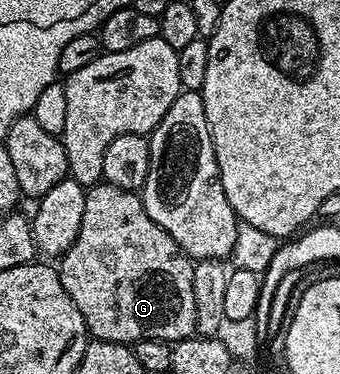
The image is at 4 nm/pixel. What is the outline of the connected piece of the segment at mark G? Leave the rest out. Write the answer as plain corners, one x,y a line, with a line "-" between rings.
106,182
87,188
85,214
81,214
81,230
77,242
69,246
57,264
65,294
73,298
73,306
81,310
88,333
96,340
108,340
134,346
139,340
188,340
196,335
197,302
193,302
193,270
191,257
183,253
173,238
149,214
145,214
139,192
121,190

